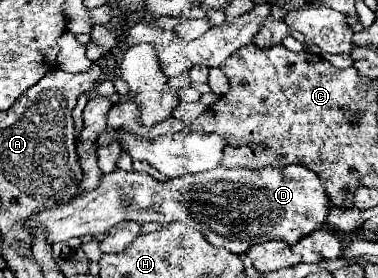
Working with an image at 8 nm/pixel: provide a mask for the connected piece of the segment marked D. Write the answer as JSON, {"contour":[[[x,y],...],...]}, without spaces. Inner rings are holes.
{"contour":[[[287,165],[283,171],[269,167],[261,171],[217,167],[169,181],[157,181],[151,175],[137,171],[129,173],[115,169],[113,173],[103,175],[93,191],[75,197],[69,205],[33,213],[25,221],[25,229],[33,239],[39,233],[45,233],[47,241],[55,245],[71,237],[105,235],[123,221],[137,221],[141,225],[151,221],[161,225],[183,221],[199,229],[213,247],[225,247],[241,255],[257,241],[281,239],[295,245],[307,233],[321,229],[329,215],[329,207],[331,201],[325,185],[313,171],[301,165]]]}

